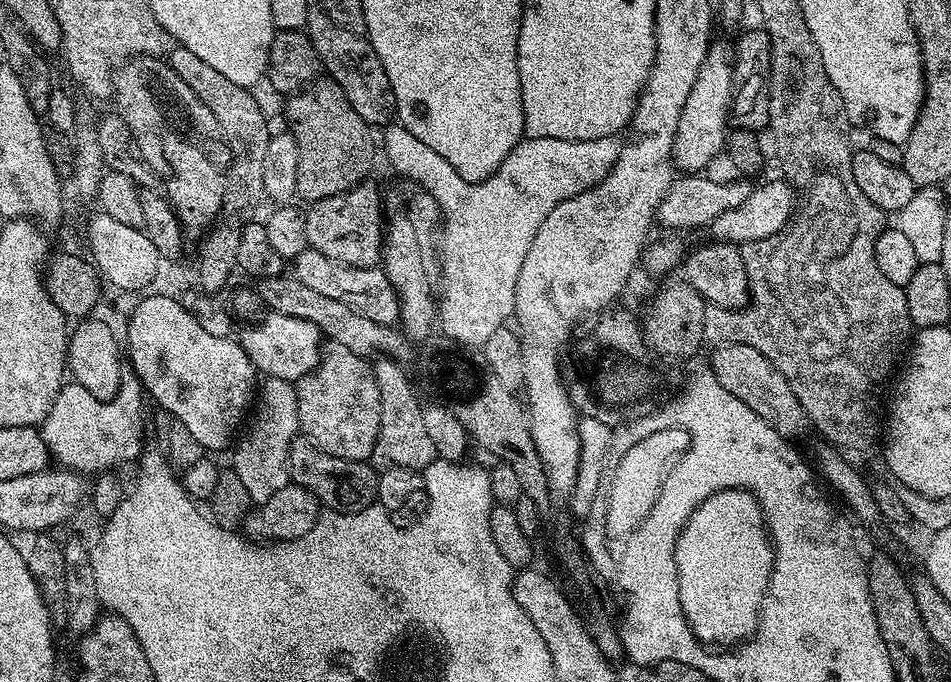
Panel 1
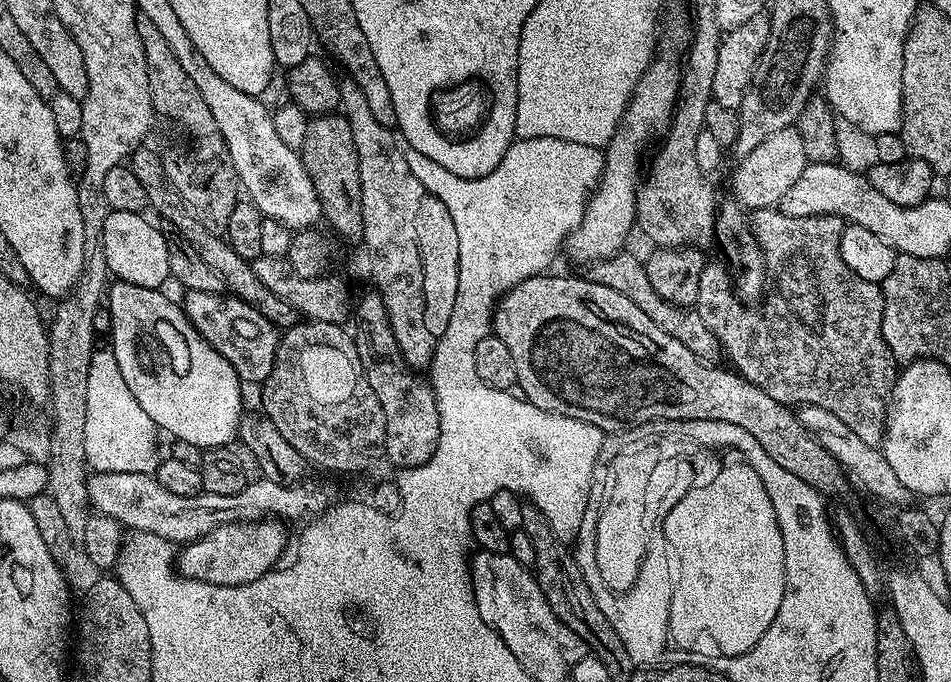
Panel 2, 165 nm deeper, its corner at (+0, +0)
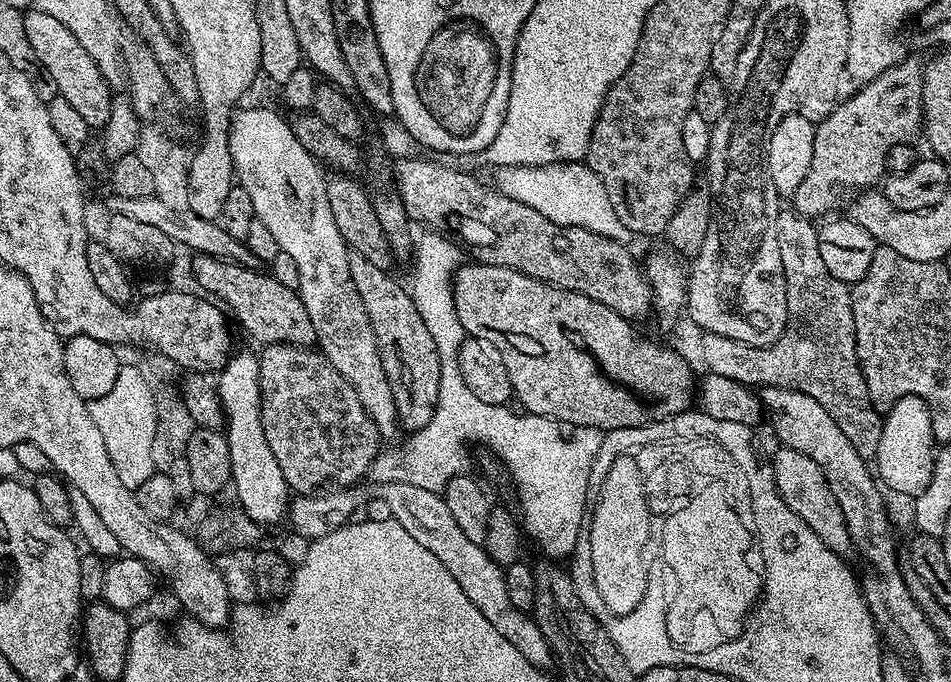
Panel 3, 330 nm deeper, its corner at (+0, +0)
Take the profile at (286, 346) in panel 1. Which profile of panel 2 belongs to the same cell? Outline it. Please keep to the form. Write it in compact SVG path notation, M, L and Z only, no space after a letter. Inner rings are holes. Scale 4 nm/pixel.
M194 290L185 291L183 295L184 314L193 324L194 330L230 362L241 381L248 383L249 380L255 386L263 385L274 366L276 347L280 345L276 325L270 323L261 312L254 310L254 306L231 294Z

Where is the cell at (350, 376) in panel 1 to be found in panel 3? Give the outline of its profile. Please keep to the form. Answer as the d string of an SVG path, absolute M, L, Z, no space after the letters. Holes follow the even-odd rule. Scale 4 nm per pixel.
M270 344L261 347L258 352L260 361L258 362L258 378L260 379L260 405L262 406L262 430L266 430L266 442L270 442L270 451L274 453L274 458L278 466L282 469L282 478L286 478L289 489L296 494L311 494L325 486L352 486L357 483L359 476L368 476L368 468L374 462L374 458L382 450L382 437L378 426L366 414L362 402L358 402L358 394L354 394L354 386L334 370L334 366L323 352L312 348L299 348L293 344Z

